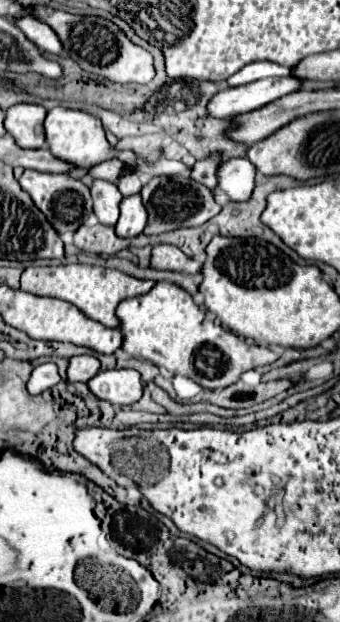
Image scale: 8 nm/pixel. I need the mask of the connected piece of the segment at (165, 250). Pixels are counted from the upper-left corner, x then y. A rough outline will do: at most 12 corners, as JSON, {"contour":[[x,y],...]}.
{"contour":[[174,246],[152,250],[150,268],[192,274],[192,260]]}

